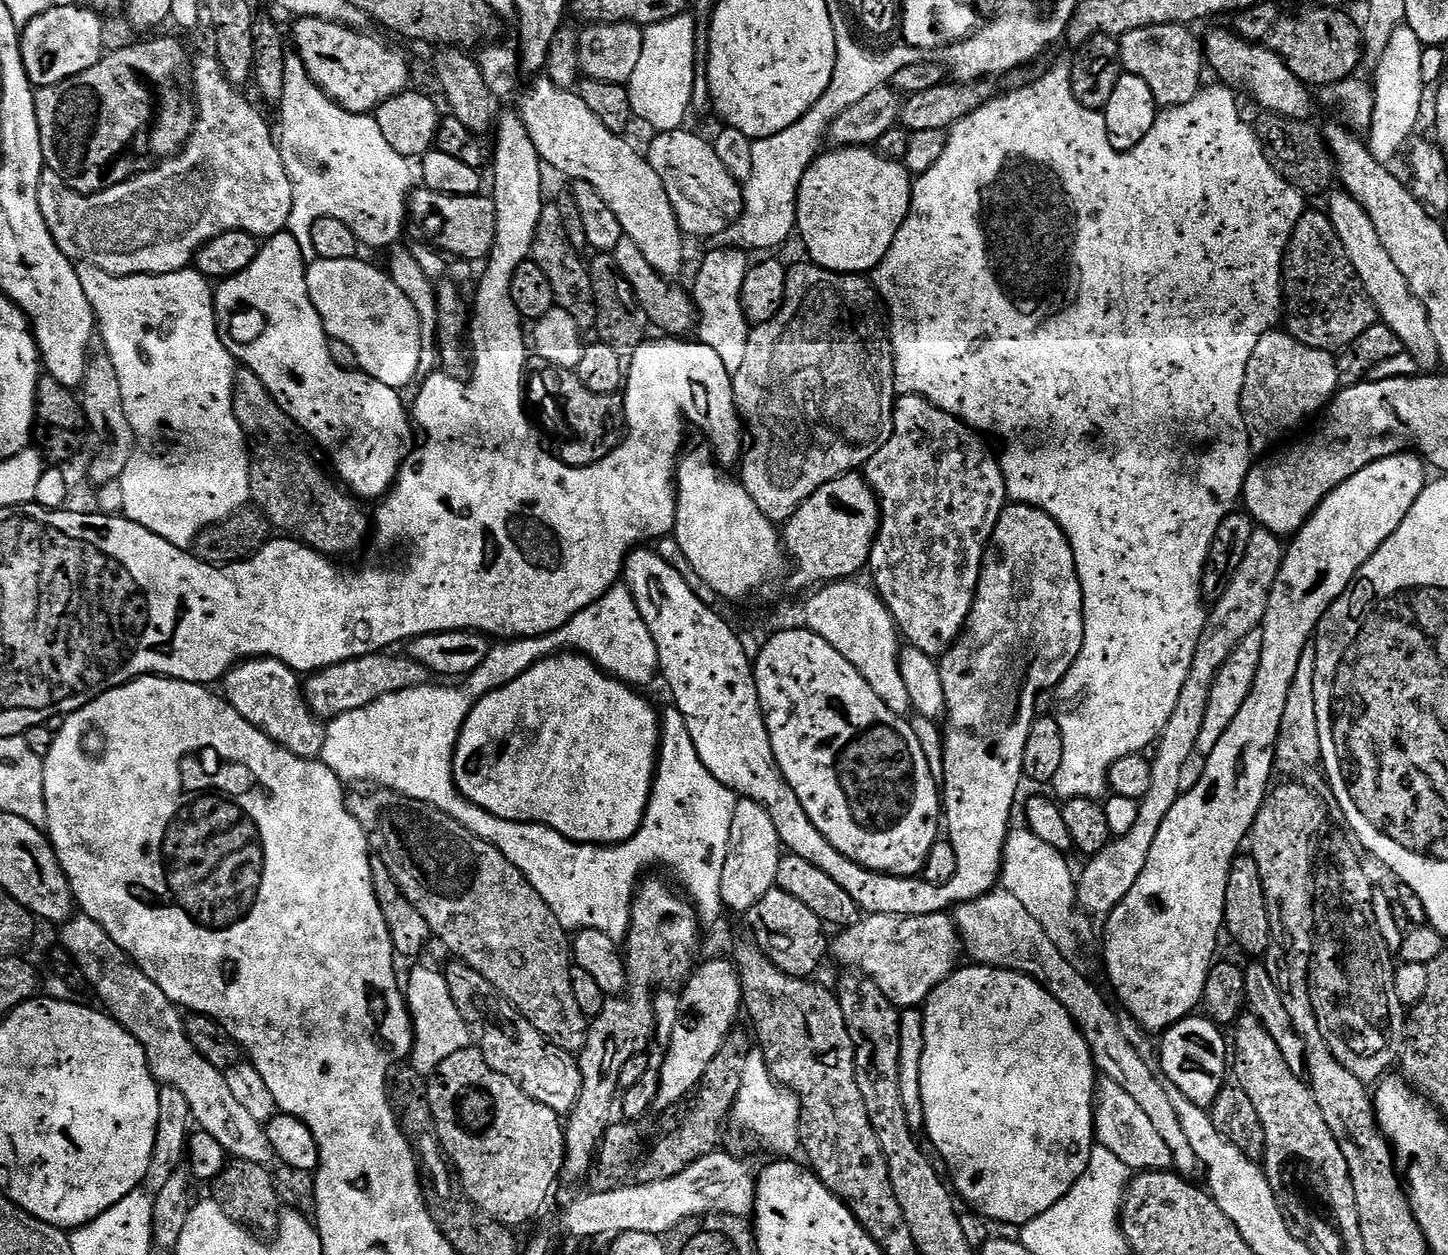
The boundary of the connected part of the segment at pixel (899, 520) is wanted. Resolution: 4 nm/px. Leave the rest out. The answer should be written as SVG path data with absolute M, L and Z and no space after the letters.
M900 396L895 401L892 410L892 426L888 439L880 447L878 454L874 454L874 458L870 458L870 462L864 465L862 469L864 479L872 487L872 491L876 493L876 499L880 502L882 513L880 517L880 533L876 535L876 540L872 544L870 573L872 572L873 582L871 581L871 583L874 585L880 599L887 606L893 620L895 620L901 637L911 647L922 650L926 655L933 658L943 656L956 643L956 639L964 630L964 623L967 622L972 604L976 600L976 587L980 581L980 567L984 561L984 552L994 534L998 518L1009 503L1006 482L1000 469L997 453L995 451L992 453L992 448L987 442L989 443L975 428L969 428L964 421L957 420L949 412L934 406L926 398L921 396Z

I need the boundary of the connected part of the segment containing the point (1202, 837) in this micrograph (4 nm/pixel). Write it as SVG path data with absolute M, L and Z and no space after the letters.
M1401 454L1376 460L1370 466L1358 470L1358 474L1354 474L1349 480L1337 486L1318 505L1312 517L1300 527L1299 532L1291 537L1290 543L1287 545L1284 553L1281 572L1278 574L1277 581L1274 582L1274 588L1270 590L1269 606L1266 608L1266 614L1262 621L1264 633L1261 634L1260 641L1258 641L1260 661L1256 667L1256 677L1252 680L1252 689L1246 694L1246 698L1242 702L1238 714L1234 714L1234 718L1227 721L1225 728L1228 729L1225 730L1224 728L1215 737L1212 750L1207 753L1205 759L1208 761L1203 761L1202 771L1198 778L1198 786L1194 786L1189 792L1181 792L1178 802L1174 802L1174 807L1170 809L1170 814L1166 814L1162 826L1158 826L1158 834L1154 837L1154 846L1150 846L1150 854L1146 857L1146 866L1142 869L1142 874L1138 874L1138 882L1134 882L1134 886L1130 886L1130 894L1126 894L1126 898L1122 898L1122 902L1118 902L1118 906L1114 906L1114 910L1109 912L1103 921L1103 924L1105 923L1104 968L1108 971L1108 980L1112 983L1112 988L1116 991L1117 998L1124 1003L1124 1008L1128 1011L1125 1013L1149 1034L1155 1034L1155 1032L1157 1034L1163 1033L1165 1030L1171 1028L1173 1024L1179 1022L1179 1020L1184 1020L1188 1016L1193 1015L1201 1003L1202 990L1206 986L1208 971L1212 969L1214 963L1214 957L1212 955L1216 952L1216 939L1219 938L1220 932L1222 936L1222 929L1225 927L1224 907L1226 906L1226 886L1230 878L1232 862L1241 851L1240 843L1243 840L1245 843L1249 839L1252 822L1265 796L1270 791L1270 785L1273 783L1272 772L1274 773L1274 769L1276 768L1276 744L1280 740L1280 724L1284 721L1284 716L1288 712L1289 703L1294 696L1294 689L1298 684L1296 675L1300 672L1300 659L1304 656L1304 647L1307 644L1309 647L1310 641L1316 635L1316 627L1320 624L1320 619L1326 614L1326 610L1330 610L1333 602L1348 589L1350 582L1358 574L1361 566L1380 549L1382 542L1386 542L1386 538L1390 538L1390 534L1394 534L1394 530L1398 530L1398 526L1402 526L1402 518L1406 518L1406 514L1410 514L1410 506L1414 506L1418 494L1422 494L1422 490L1424 489L1426 483L1424 468L1426 469L1425 461L1416 454Z

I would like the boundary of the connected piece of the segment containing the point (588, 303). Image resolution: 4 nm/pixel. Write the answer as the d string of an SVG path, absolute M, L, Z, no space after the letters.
M552 202L545 203L542 218L538 218L538 230L534 234L530 259L542 266L542 274L550 278L550 286L556 299L555 307L566 310L566 314L570 314L570 318L574 318L574 322L578 322L582 330L595 329L596 299L588 273L589 265L580 261L580 256L568 237L568 228L564 225L564 212Z

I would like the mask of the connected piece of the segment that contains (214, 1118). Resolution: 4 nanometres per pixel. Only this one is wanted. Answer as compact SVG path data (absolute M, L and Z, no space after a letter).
M76 914L59 932L59 943L82 970L87 987L96 991L103 1011L142 1046L157 1084L180 1090L189 1102L195 1127L210 1134L210 1138L221 1144L229 1157L271 1165L274 1153L265 1125L255 1120L234 1099L230 1086L226 1086L224 1072L206 1062L206 1058L202 1058L202 1054L198 1054L194 1046L190 1046L181 1009L170 998L166 998L166 994L162 994L162 990L158 990L158 986L150 982L150 978L146 978L143 970L132 963L131 958L120 949L118 942L114 942L114 938L110 938L110 934L106 934L106 930L98 926L98 922L86 915Z

